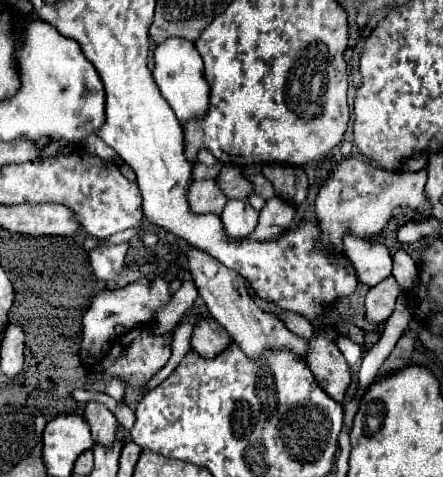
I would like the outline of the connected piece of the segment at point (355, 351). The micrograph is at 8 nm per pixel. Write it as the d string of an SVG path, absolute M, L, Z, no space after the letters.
M339 337L339 339L337 339L337 345L339 345L341 353L345 355L349 367L353 367L353 365L361 359L361 347L359 347L357 343L353 343L351 339L347 339L347 337Z

